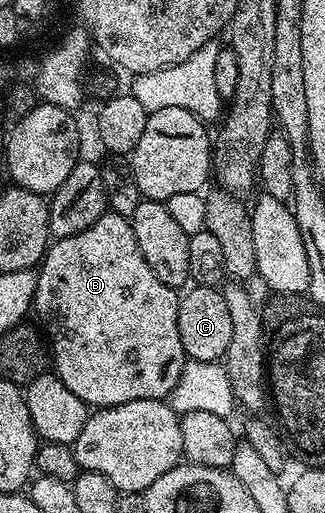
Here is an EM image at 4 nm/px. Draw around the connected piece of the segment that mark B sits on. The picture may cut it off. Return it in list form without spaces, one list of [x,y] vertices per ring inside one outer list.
[[[108,213],[93,221],[89,229],[81,229],[73,237],[55,239],[48,246],[37,268],[33,311],[39,314],[38,322],[49,344],[54,374],[88,408],[98,409],[125,405],[129,401],[168,398],[188,361],[181,345],[181,329],[177,329],[179,300],[176,288],[161,281],[142,256],[132,220],[125,215]]]

